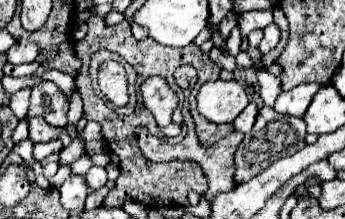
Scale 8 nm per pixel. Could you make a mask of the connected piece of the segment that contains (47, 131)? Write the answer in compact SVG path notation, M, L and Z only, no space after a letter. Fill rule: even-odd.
M30 118L30 140L32 142L50 142L50 140L60 140L66 147L71 142L70 134L66 128L52 128L46 120L40 118Z

